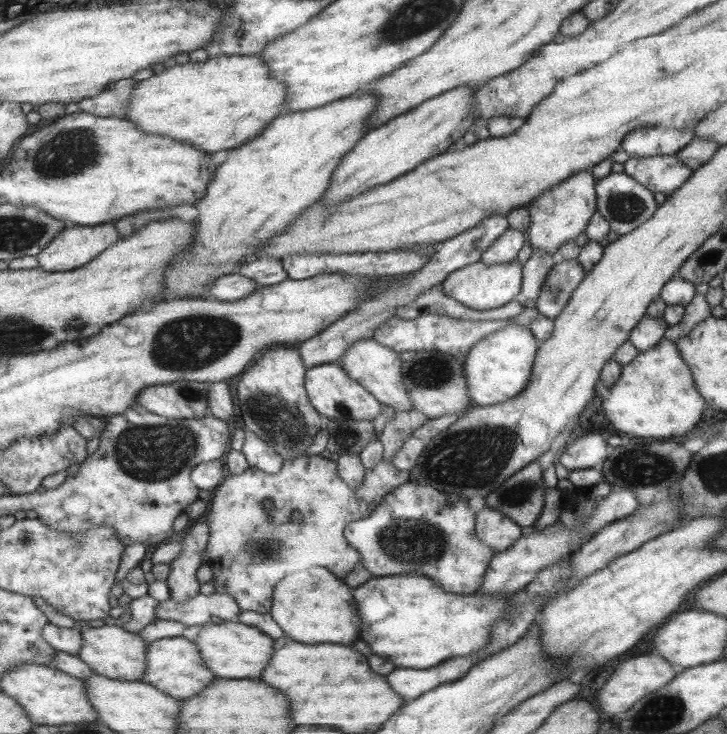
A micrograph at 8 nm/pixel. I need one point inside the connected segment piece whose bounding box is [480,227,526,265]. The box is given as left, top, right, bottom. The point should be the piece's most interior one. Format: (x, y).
(505, 249)

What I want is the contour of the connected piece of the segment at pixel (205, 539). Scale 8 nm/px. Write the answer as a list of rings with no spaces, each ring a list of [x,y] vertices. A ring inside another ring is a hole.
[[[192,521],[192,525],[180,537],[184,542],[184,551],[172,563],[174,570],[168,582],[172,587],[172,599],[186,602],[203,592],[199,570],[205,563],[203,555],[211,543],[211,524]]]

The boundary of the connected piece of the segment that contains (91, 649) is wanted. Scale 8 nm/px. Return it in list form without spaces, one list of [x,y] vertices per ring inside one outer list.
[[[95,623],[83,629],[84,647],[80,658],[91,664],[96,672],[116,680],[144,681],[148,674],[148,647],[150,644],[140,633],[130,632],[123,625]]]

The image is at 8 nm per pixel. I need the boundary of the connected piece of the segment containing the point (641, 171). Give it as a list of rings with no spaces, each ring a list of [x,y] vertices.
[[[676,155],[630,157],[624,164],[624,172],[653,193],[662,192],[667,196],[676,192],[695,171]]]

